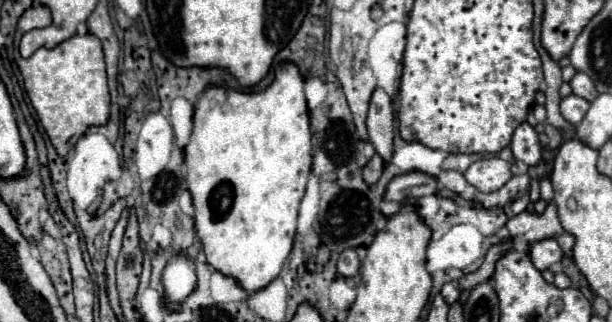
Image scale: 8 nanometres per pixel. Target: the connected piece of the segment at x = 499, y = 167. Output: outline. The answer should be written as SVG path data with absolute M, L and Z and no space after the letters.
M490 156L490 158L482 158L476 160L466 172L464 178L476 186L480 192L494 192L498 188L502 188L510 178L510 164L498 156Z

